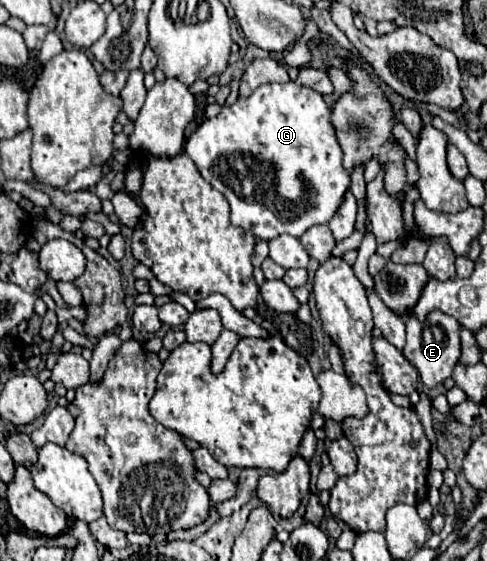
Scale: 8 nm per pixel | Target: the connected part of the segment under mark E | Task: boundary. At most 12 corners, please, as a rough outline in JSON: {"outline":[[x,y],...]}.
{"outline":[[433,311],[407,319],[405,359],[425,387],[451,377],[459,323]]}

